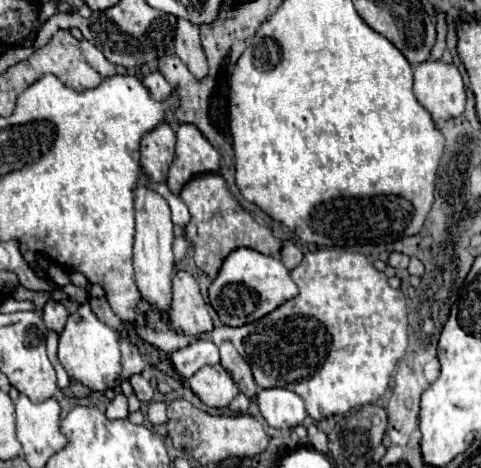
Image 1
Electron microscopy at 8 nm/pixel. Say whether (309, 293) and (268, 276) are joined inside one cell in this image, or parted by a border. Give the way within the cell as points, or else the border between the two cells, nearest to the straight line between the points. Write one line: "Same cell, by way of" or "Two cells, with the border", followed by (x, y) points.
Two cells, with the border (243, 325), (263, 319), (268, 313), (278, 309), (280, 305), (284, 305), (284, 303), (298, 297), (299, 289), (290, 275), (291, 272)

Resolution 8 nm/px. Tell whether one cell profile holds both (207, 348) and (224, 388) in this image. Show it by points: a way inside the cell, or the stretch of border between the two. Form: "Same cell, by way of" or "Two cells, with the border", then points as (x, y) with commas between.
Two cells, with the border (182, 379), (189, 379), (190, 377), (192, 377), (192, 375), (195, 375), (202, 367), (220, 364)

